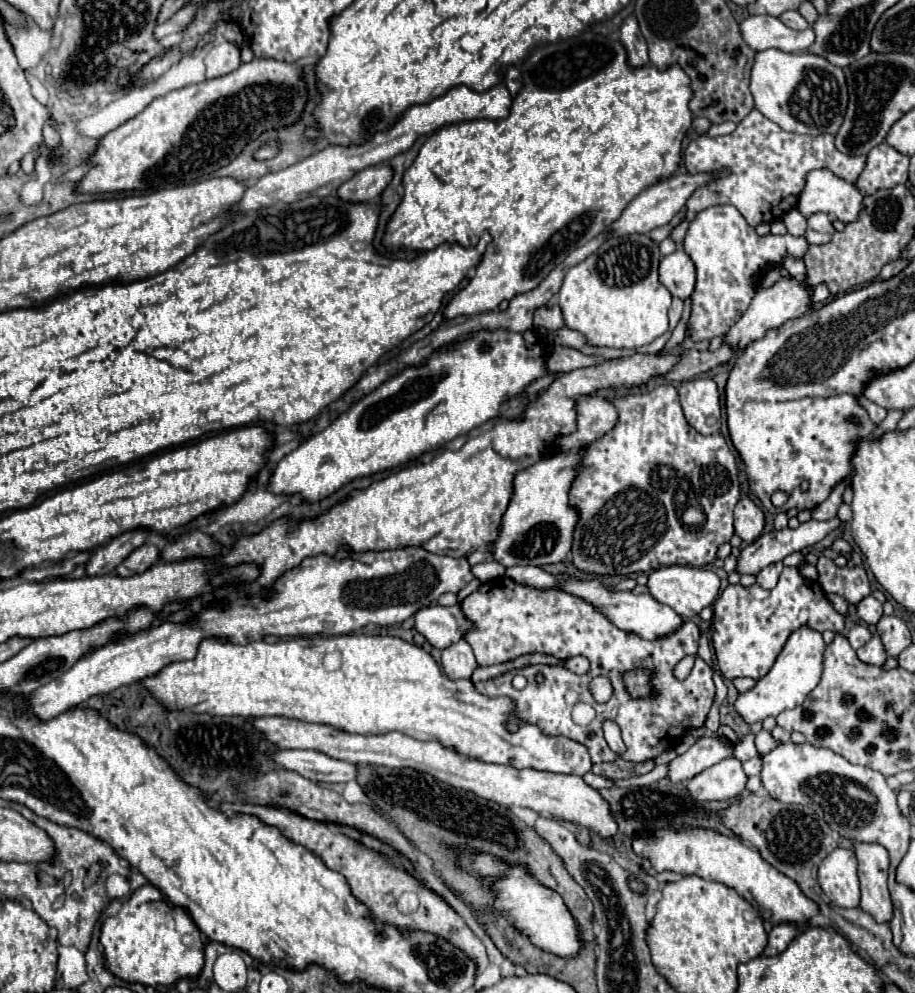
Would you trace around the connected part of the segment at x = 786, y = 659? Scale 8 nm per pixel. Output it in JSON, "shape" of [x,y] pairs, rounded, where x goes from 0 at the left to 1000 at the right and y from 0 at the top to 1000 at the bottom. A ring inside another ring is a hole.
{"shape":[[[878,629],[878,631],[869,633],[862,639],[862,644],[860,644],[856,656],[851,658],[847,670],[843,672],[843,676],[827,686],[827,690],[821,698],[816,696],[816,698],[808,700],[808,704],[803,706],[805,718],[816,728],[827,728],[827,726],[834,726],[840,720],[849,722],[854,716],[869,714],[871,710],[875,710],[880,706],[880,702],[897,686],[899,658],[902,658],[902,646],[899,646],[899,639],[895,635],[886,633],[884,629]]]}

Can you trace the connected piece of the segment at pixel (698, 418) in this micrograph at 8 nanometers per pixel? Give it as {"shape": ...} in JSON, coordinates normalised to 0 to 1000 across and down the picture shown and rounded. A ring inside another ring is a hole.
{"shape":[[[777,380],[749,384],[742,390],[742,402],[753,428],[757,428],[768,438],[786,434],[788,430],[786,392]]]}

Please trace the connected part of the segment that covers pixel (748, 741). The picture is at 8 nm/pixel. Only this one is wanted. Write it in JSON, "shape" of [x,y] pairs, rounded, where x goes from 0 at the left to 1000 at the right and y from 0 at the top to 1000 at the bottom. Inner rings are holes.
{"shape":[[[819,738],[819,740],[814,740],[814,744],[812,744],[808,750],[803,750],[803,758],[801,758],[803,764],[816,766],[816,764],[827,762],[827,754],[825,754],[825,750],[823,750],[823,742],[825,742],[825,740]]]}

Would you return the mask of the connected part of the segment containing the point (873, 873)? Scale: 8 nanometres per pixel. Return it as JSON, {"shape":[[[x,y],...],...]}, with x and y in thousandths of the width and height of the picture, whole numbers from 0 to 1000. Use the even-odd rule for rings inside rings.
{"shape":[[[932,847],[932,859],[937,863],[937,877],[941,889],[941,915],[948,917],[958,930],[972,927],[976,921],[976,909],[969,895],[972,859],[961,849]]]}

